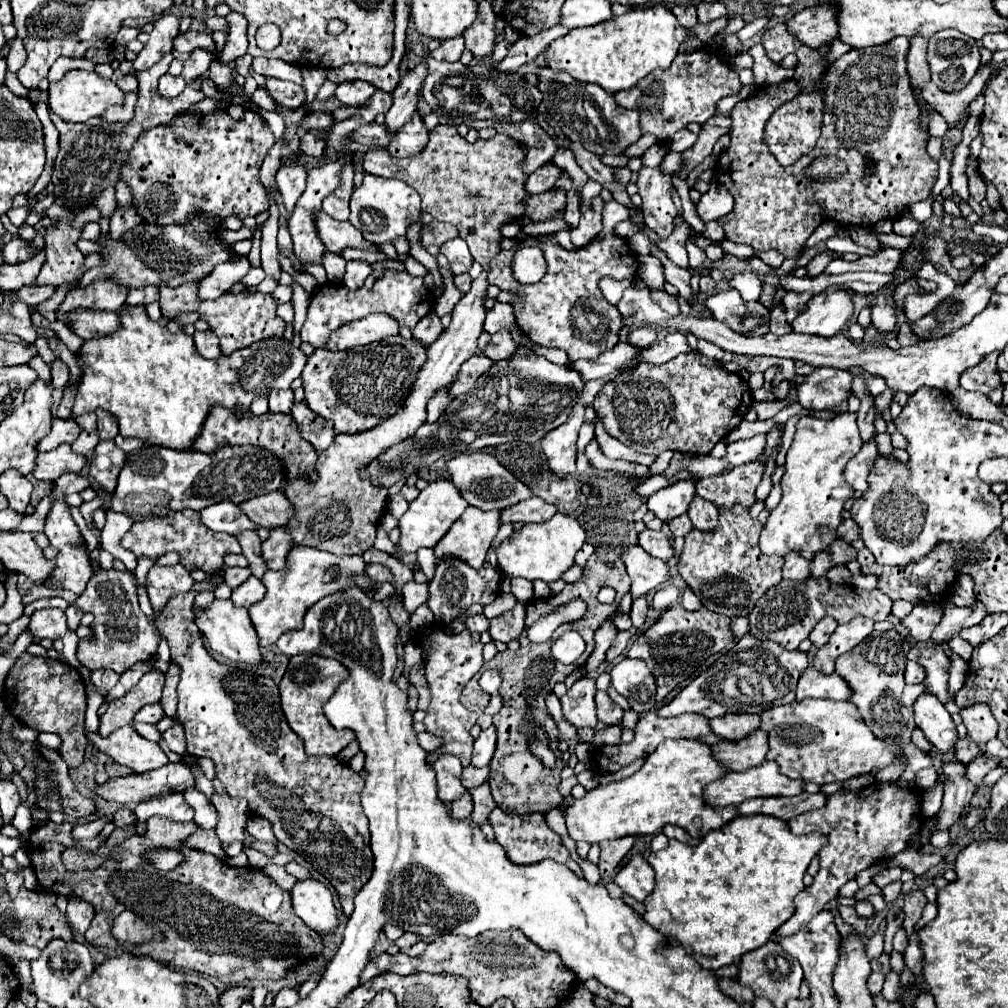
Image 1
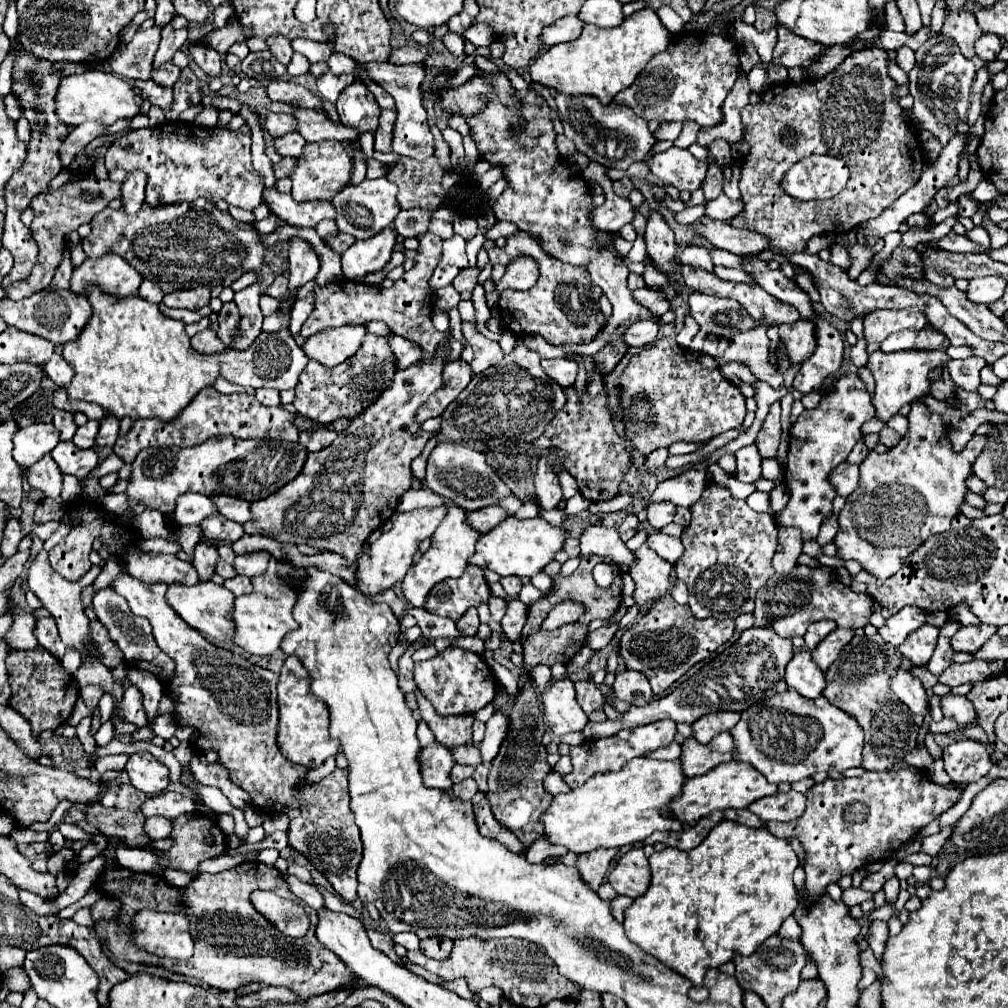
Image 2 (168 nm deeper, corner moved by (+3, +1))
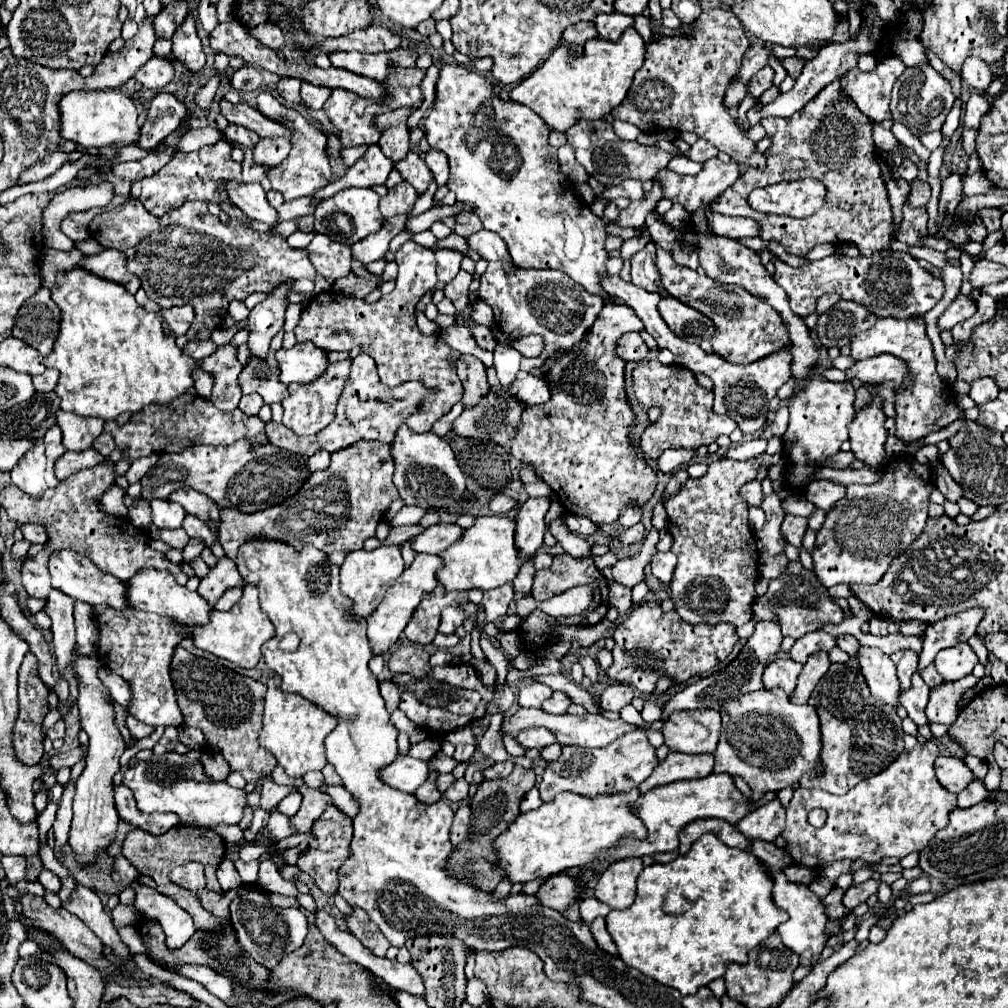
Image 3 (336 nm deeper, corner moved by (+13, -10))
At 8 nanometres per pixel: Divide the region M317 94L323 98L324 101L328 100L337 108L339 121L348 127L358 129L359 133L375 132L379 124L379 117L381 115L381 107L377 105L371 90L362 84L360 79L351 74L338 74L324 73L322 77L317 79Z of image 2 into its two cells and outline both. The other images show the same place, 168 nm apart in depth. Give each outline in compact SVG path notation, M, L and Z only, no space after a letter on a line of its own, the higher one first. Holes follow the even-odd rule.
M324 73L322 77L317 79L317 94L323 98L324 101L328 100L332 104L336 104L336 100L340 97L340 93L346 89L346 87L352 85L355 79L351 74L338 74Z
M356 78L352 85L342 91L334 105L343 125L354 127L359 133L375 132L381 107L377 105L371 90L365 87L360 79Z

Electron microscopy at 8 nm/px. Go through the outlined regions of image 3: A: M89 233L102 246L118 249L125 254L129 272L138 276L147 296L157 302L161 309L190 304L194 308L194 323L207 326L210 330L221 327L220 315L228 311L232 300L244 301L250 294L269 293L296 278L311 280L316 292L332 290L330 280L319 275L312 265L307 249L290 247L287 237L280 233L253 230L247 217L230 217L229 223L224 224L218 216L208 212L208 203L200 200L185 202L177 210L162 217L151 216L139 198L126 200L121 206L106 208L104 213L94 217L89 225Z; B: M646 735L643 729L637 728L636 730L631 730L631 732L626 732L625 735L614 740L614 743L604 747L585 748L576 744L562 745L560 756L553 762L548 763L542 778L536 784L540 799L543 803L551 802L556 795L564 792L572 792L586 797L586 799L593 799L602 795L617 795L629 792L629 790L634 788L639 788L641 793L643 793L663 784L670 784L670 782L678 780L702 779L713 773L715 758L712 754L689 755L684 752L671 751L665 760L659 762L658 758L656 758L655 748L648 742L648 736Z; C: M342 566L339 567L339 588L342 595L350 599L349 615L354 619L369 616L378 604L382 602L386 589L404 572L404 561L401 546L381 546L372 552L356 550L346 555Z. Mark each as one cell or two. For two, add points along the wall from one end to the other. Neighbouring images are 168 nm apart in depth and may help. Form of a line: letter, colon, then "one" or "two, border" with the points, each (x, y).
A: one
B: two, border (658, 761), (649, 774), (637, 787)
C: one

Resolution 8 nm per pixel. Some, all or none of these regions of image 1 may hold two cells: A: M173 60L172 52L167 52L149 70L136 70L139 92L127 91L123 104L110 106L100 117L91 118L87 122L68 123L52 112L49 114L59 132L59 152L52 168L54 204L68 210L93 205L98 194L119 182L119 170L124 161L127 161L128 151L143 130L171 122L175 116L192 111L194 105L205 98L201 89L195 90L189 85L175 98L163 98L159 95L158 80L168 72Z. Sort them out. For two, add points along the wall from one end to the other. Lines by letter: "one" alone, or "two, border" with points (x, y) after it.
A: two, border (139, 92), (131, 119), (124, 122), (116, 121), (109, 123), (99, 117)

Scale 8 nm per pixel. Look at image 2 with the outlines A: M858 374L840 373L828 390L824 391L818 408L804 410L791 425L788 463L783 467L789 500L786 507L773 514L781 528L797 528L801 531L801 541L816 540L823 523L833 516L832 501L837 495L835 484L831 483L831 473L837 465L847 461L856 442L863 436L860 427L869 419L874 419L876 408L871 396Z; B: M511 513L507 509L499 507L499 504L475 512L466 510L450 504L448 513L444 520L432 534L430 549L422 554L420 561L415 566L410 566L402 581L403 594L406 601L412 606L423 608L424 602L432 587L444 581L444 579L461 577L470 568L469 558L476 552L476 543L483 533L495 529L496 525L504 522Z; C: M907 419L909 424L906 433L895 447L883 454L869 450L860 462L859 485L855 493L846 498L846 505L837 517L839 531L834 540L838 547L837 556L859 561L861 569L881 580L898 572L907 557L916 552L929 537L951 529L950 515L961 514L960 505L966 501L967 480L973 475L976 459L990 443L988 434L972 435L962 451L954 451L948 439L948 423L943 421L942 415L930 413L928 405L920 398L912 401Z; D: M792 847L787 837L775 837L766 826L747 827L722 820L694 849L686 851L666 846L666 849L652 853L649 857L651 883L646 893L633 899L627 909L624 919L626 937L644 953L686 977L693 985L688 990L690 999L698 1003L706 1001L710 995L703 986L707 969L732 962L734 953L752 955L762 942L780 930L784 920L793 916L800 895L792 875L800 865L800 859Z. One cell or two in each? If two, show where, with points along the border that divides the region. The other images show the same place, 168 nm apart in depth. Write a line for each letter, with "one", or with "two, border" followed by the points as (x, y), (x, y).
A: one
B: two, border (467, 512), (467, 520), (482, 533)
C: one
D: one

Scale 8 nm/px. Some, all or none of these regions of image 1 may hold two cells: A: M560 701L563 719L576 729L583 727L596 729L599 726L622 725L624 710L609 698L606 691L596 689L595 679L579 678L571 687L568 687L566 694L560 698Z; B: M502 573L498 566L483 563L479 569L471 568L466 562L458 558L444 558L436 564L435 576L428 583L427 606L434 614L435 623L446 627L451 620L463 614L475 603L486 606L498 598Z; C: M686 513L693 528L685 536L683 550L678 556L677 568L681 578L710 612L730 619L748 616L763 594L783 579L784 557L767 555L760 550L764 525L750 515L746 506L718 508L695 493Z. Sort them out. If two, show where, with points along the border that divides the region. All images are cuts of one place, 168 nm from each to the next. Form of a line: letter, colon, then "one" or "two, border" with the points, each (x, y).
A: two, border (596, 689), (594, 693), (594, 706), (596, 708), (596, 718), (600, 725)
B: one
C: two, border (719, 508), (714, 526), (704, 530), (693, 528)

